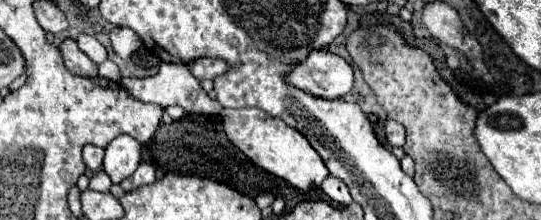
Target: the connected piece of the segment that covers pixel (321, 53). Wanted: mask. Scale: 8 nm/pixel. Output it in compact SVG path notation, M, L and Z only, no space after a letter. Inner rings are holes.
M313 50L287 74L287 84L321 98L341 98L353 88L353 68L329 50Z

